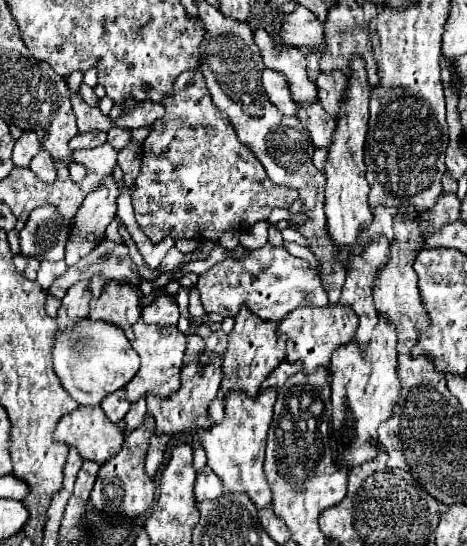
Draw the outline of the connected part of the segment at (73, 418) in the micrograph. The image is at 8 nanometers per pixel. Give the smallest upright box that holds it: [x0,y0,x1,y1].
[53,407,123,465]

